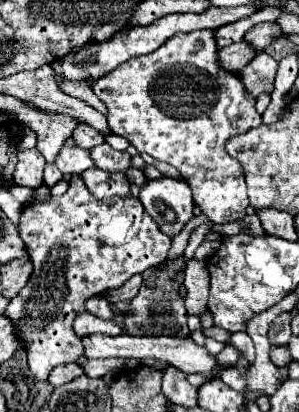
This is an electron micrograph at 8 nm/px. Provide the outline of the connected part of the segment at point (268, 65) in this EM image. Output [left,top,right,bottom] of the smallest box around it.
[238,52,278,98]

